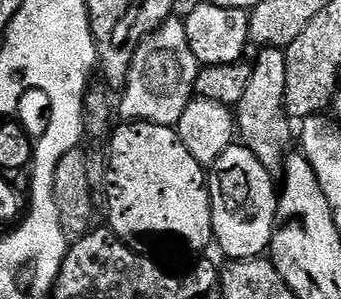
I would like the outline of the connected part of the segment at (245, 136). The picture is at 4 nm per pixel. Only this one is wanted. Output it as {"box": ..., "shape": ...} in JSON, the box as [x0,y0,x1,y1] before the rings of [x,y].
{"box":[235,48,292,168],"shape":[[[262,48],[253,62],[244,96],[235,106],[237,133],[242,146],[248,147],[262,167],[282,168],[292,150],[292,122],[284,109],[286,93],[286,57],[282,48]]]}

